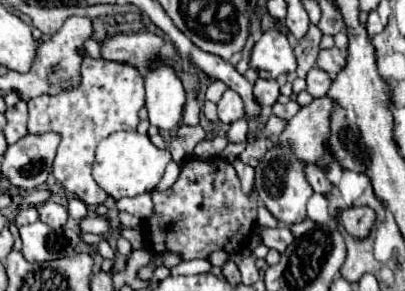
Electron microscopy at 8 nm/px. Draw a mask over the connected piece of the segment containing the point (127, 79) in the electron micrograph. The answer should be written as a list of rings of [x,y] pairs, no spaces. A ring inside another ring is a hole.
[[[85,57],[81,65],[81,87],[55,97],[41,95],[29,101],[29,133],[57,131],[61,135],[61,145],[53,163],[55,179],[85,205],[101,205],[107,195],[91,175],[95,149],[101,139],[115,131],[135,131],[139,123],[139,109],[143,105],[143,75],[135,67]]]

